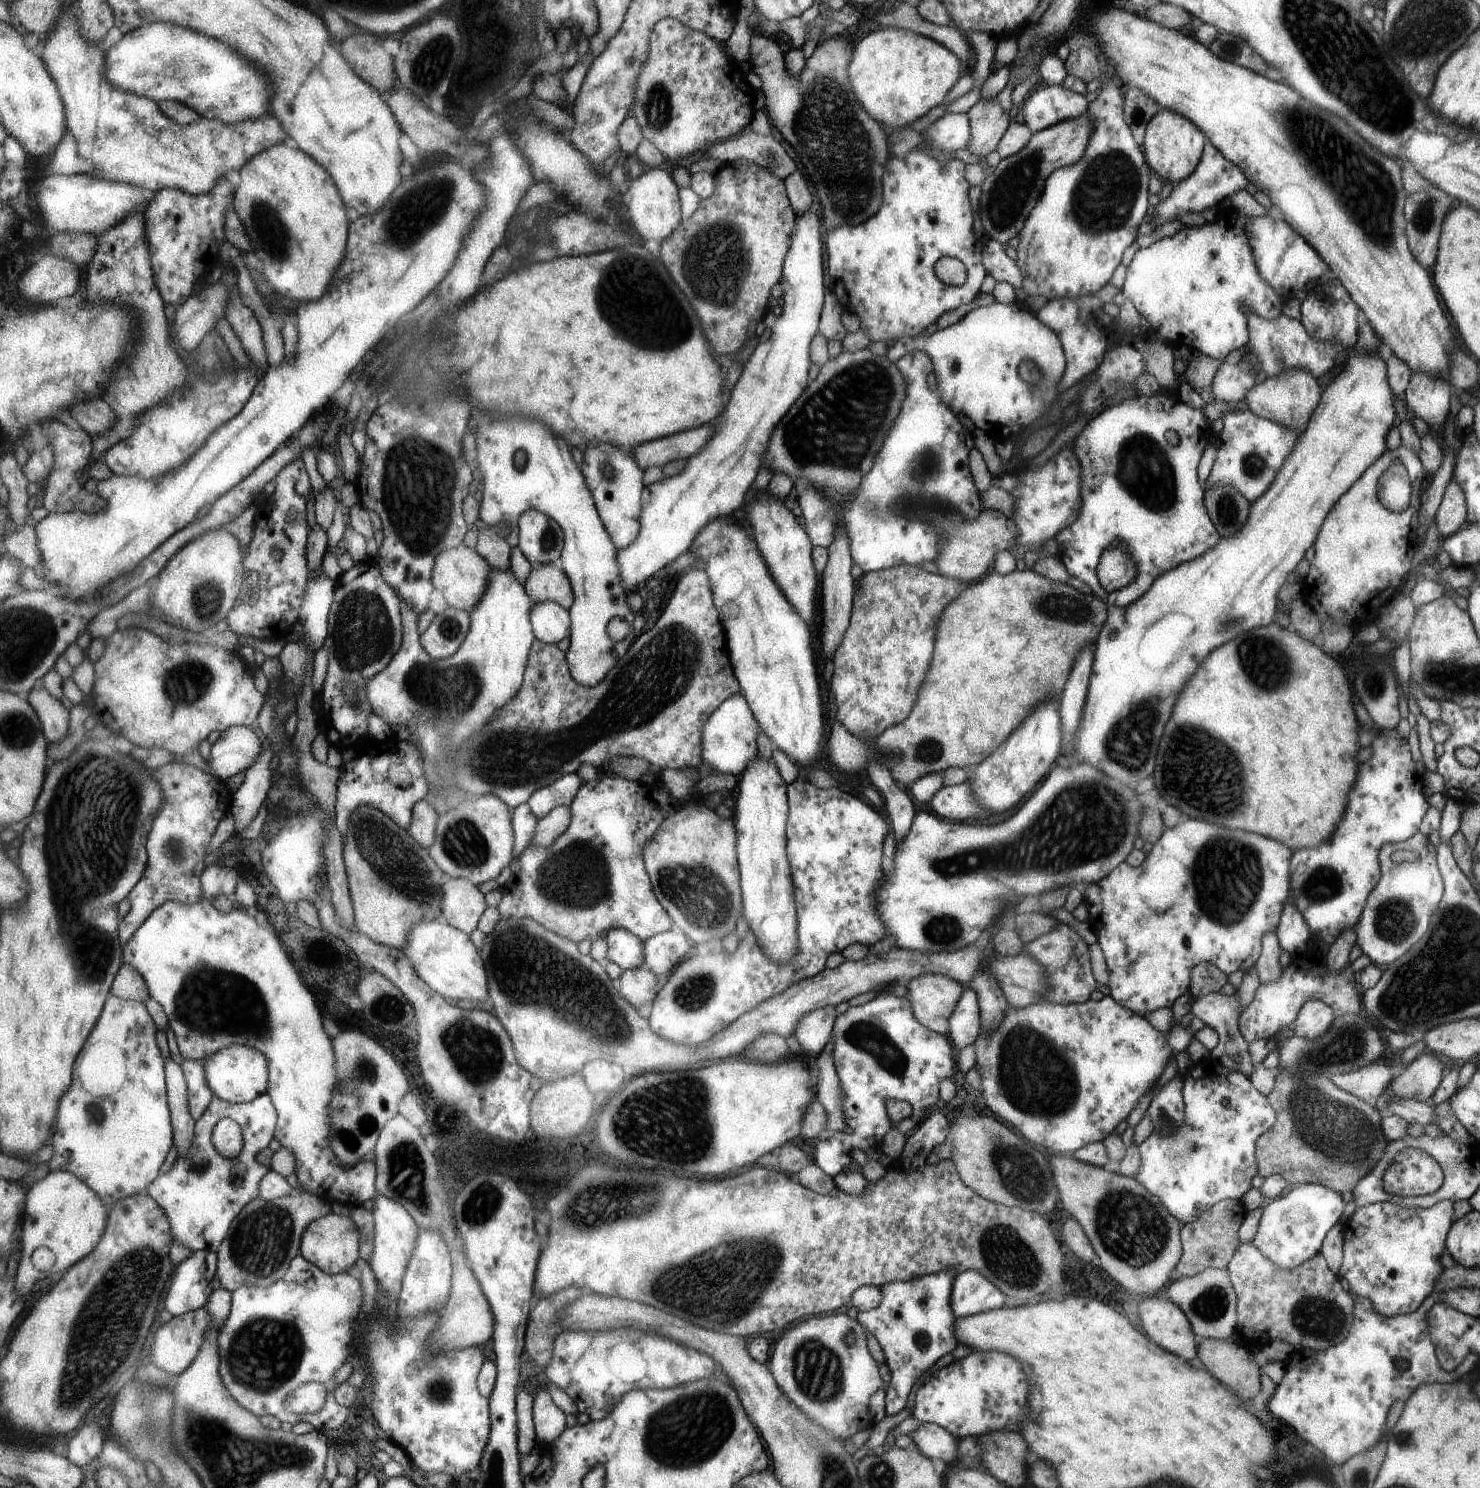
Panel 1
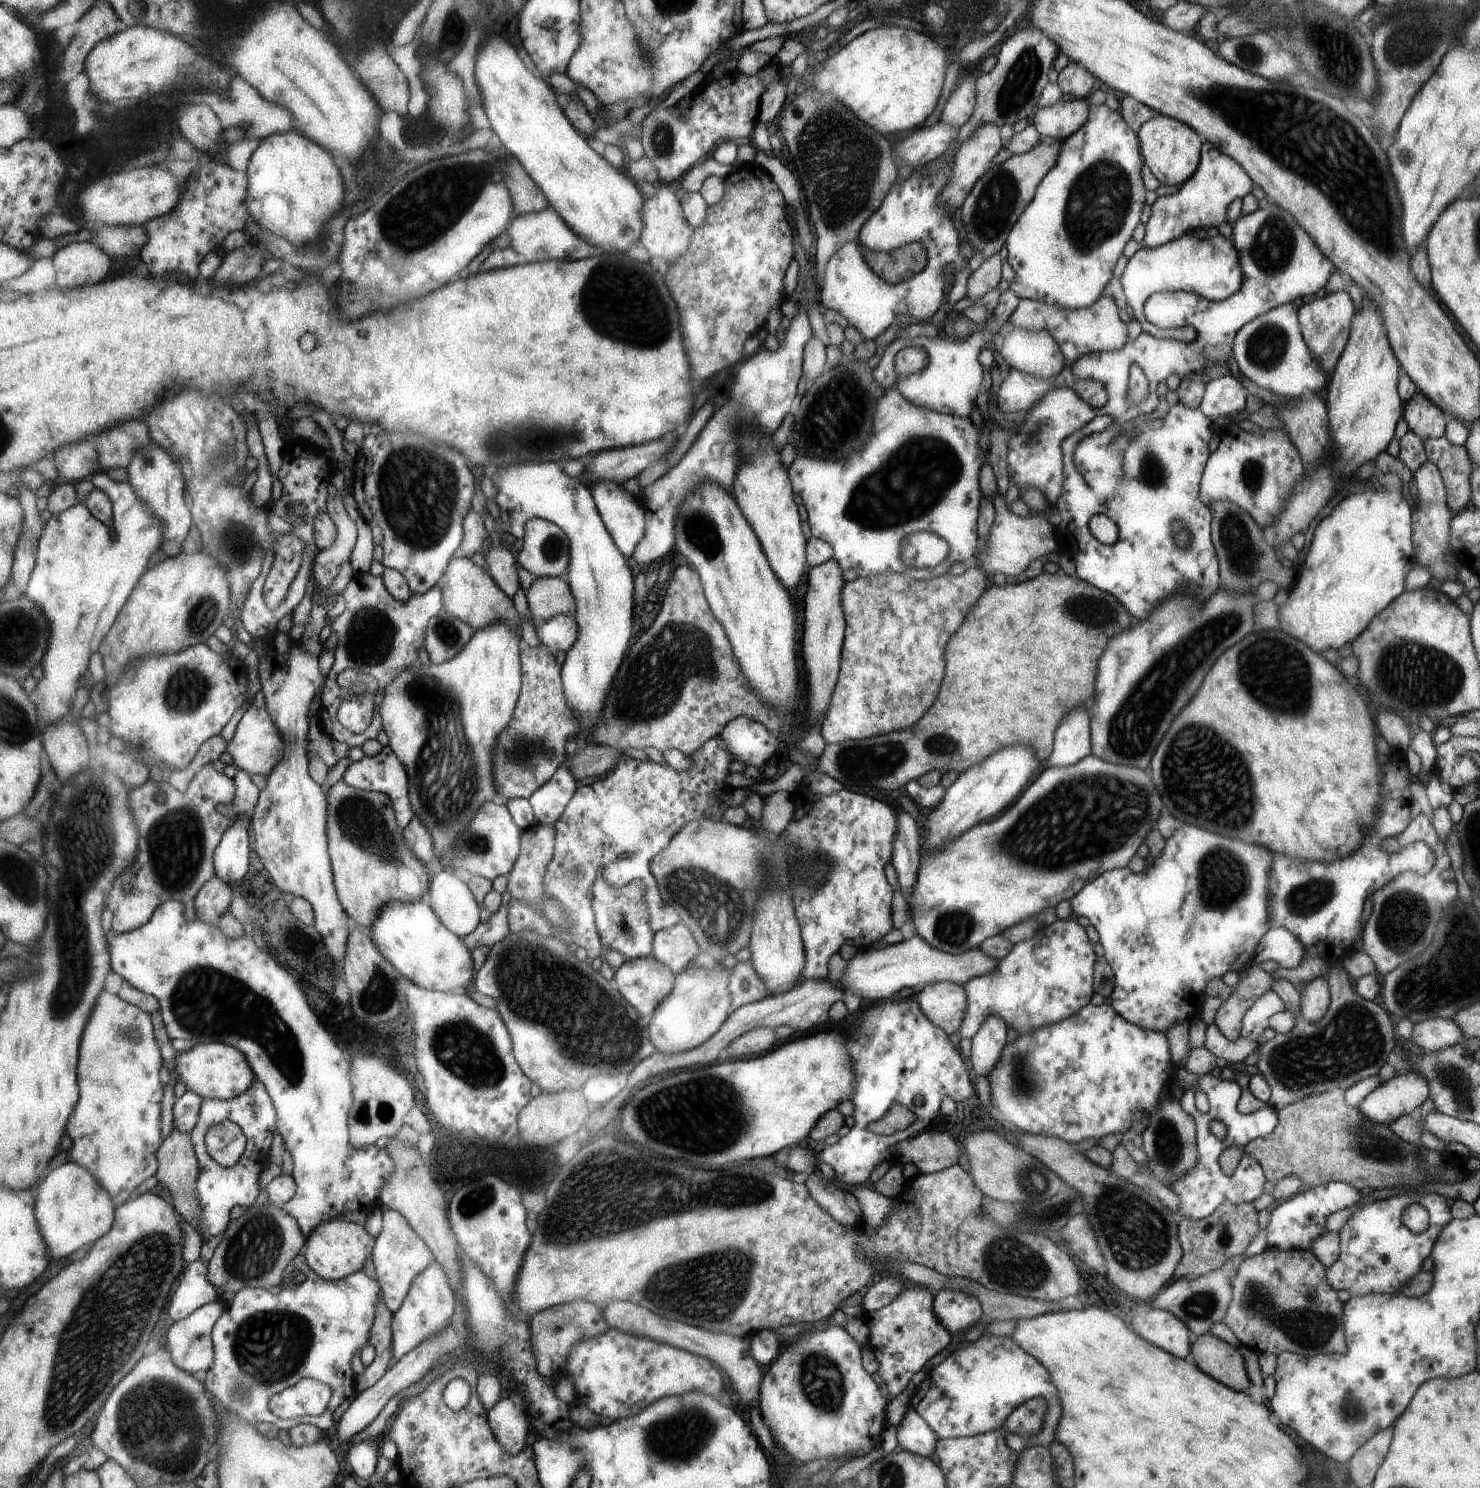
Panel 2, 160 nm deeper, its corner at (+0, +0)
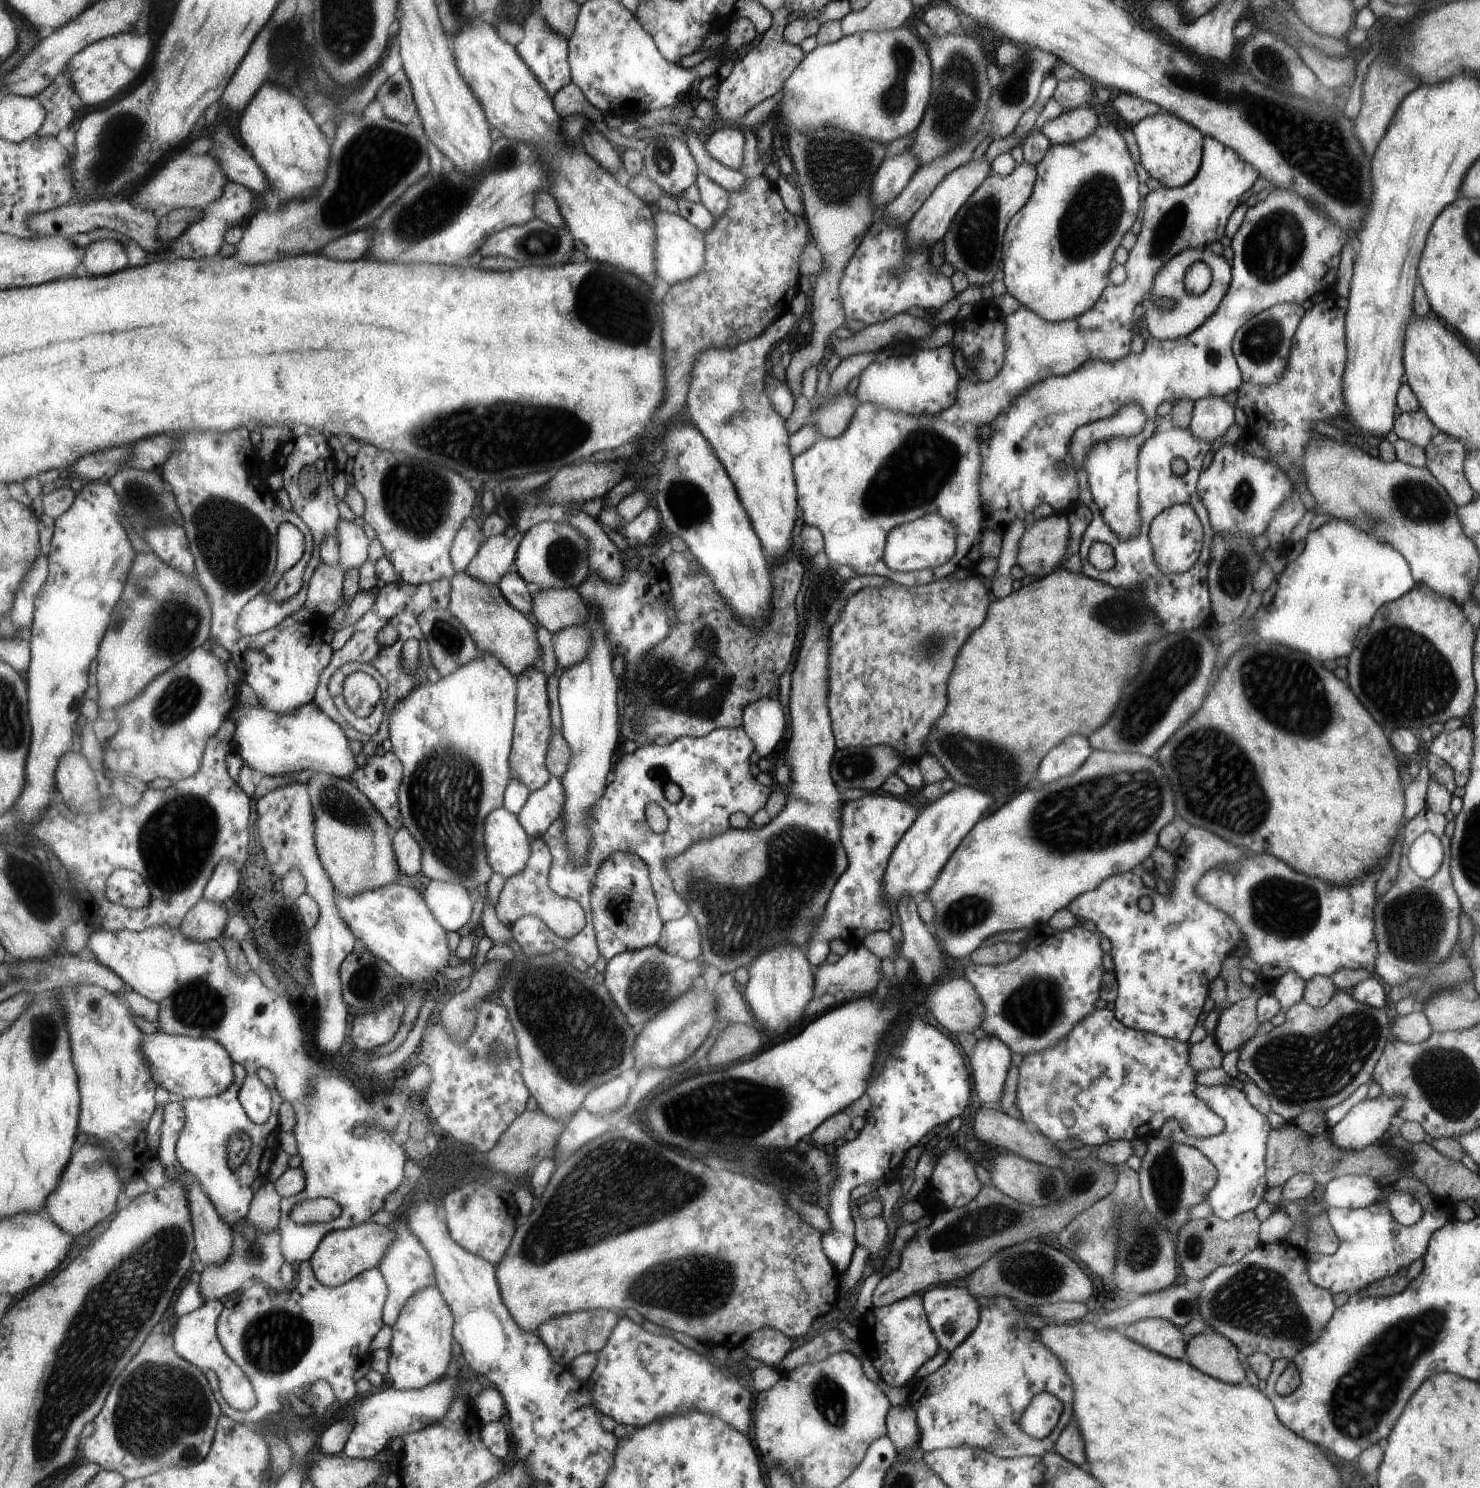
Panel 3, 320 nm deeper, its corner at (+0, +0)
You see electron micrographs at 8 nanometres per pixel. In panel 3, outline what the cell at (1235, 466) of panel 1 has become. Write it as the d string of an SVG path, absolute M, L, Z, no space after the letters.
M1237 444L1225 445L1212 456L1210 465L1200 472L1196 490L1200 501L1208 511L1208 519L1217 535L1248 535L1255 537L1267 530L1268 522L1276 508L1290 495L1292 482L1271 461L1255 458L1237 447Z

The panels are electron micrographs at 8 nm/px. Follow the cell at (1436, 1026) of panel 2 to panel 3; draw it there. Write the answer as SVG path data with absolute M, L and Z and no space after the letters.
M1417 1009L1397 1015L1390 1026L1390 1034L1402 1043L1420 1043L1431 1032L1427 1017Z

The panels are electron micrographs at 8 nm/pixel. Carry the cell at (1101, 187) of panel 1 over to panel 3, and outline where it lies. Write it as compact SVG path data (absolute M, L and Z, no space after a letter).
M1106 122L1107 126L1096 126L1096 130L1083 141L1077 141L1071 145L1058 145L1051 143L1045 151L1043 158L1036 164L1036 180L1032 186L1032 194L1028 201L1009 219L1008 229L1004 232L1003 245L1001 254L1004 254L1003 284L1006 292L1018 300L1033 314L1040 316L1047 322L1067 321L1070 318L1079 317L1086 310L1092 308L1096 304L1097 298L1103 292L1104 288L1109 284L1108 272L1110 271L1111 259L1114 250L1119 246L1121 236L1129 230L1129 226L1135 222L1135 210L1139 206L1139 194L1137 194L1137 176L1135 176L1135 166L1133 166L1127 145L1121 135L1119 129L1113 127Z

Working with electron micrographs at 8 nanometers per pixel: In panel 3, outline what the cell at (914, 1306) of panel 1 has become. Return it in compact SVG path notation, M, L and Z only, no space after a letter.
M922 1294L907 1295L879 1308L871 1306L860 1316L857 1327L862 1352L871 1361L880 1380L889 1384L889 1387L903 1387L915 1374L915 1368L935 1356L940 1349L940 1343L937 1342L924 1313Z

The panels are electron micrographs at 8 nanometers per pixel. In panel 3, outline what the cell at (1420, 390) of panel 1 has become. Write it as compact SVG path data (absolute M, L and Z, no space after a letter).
M1420 407L1415 412L1402 412L1393 421L1393 432L1398 439L1403 439L1409 445L1420 447L1427 446L1434 424L1428 419L1428 415Z

